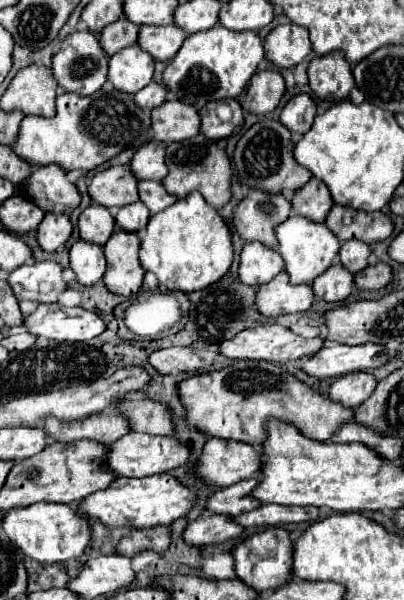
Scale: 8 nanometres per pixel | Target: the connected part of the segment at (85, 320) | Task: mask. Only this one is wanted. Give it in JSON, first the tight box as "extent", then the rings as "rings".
{"extent":[24,304,106,342],"rings":[[[38,304],[38,308],[24,318],[24,328],[34,336],[44,336],[56,342],[86,342],[96,338],[106,330],[106,324],[94,314],[84,308],[66,308],[60,304]]]}

